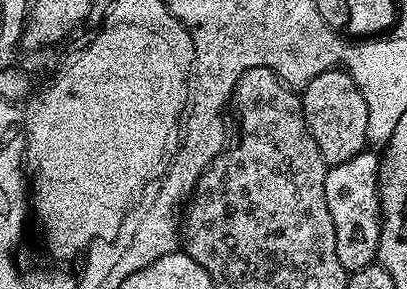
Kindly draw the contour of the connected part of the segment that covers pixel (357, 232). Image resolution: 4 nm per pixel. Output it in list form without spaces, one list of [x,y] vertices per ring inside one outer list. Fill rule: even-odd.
[[[364,149],[357,157],[328,166],[325,177],[325,205],[333,217],[337,237],[337,261],[348,273],[372,266],[379,253],[379,164],[378,154]]]

